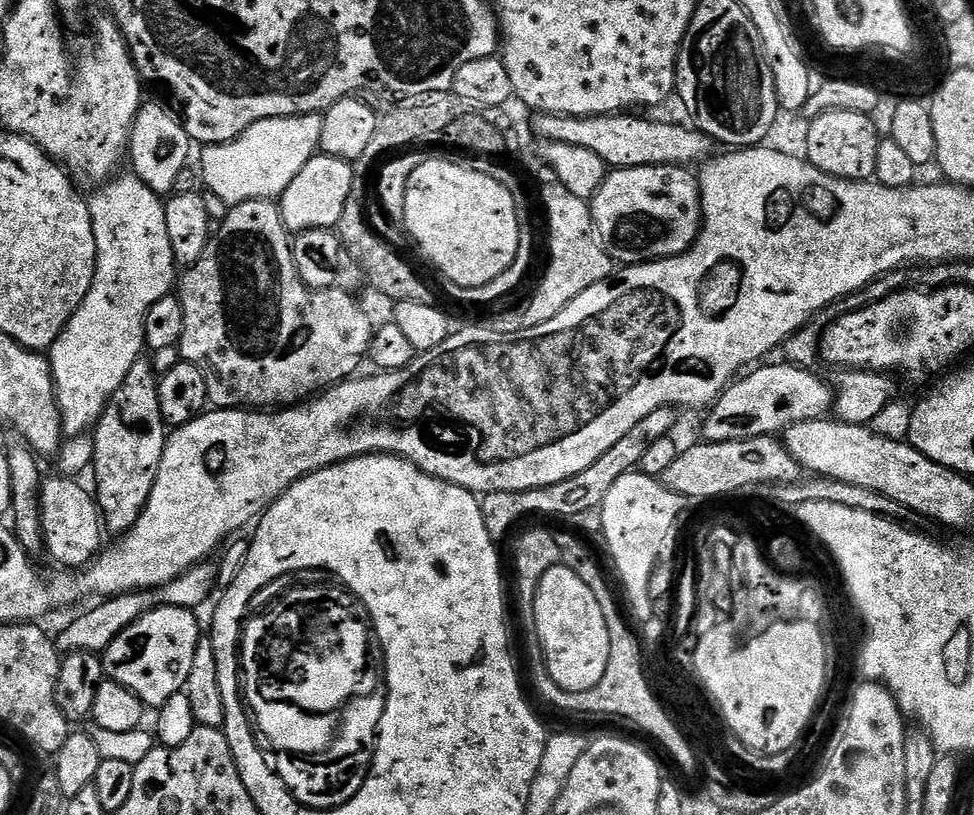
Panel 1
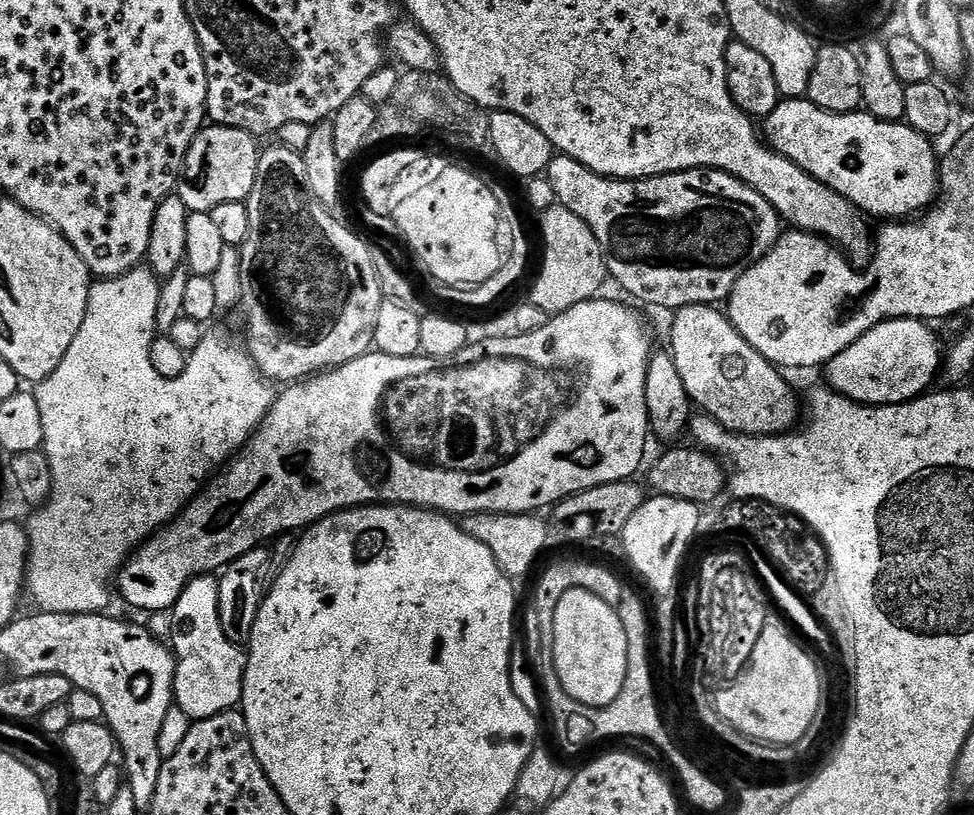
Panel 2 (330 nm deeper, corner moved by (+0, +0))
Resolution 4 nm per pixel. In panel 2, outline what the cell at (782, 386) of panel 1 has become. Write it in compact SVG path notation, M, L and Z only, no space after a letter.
M883 320L828 361L827 387L859 404L904 404L925 395L942 367L940 340L928 328L922 320Z

